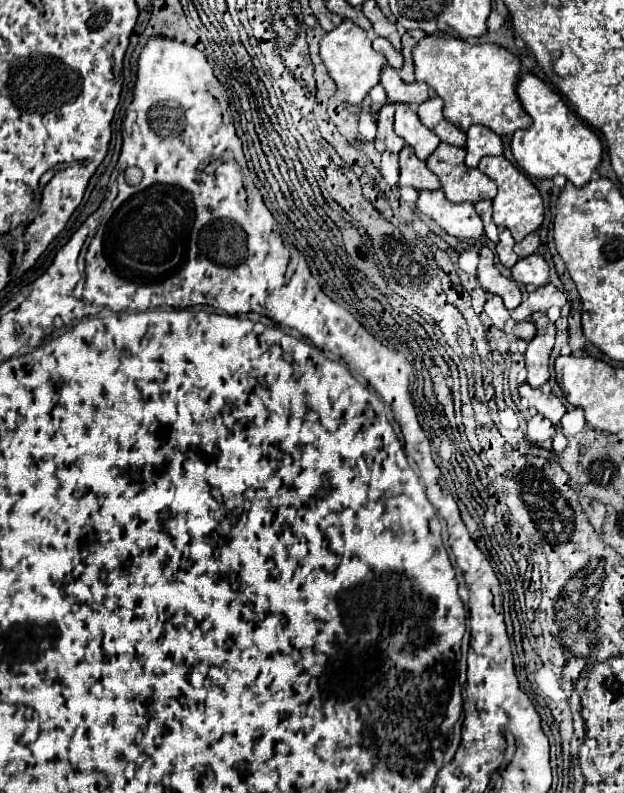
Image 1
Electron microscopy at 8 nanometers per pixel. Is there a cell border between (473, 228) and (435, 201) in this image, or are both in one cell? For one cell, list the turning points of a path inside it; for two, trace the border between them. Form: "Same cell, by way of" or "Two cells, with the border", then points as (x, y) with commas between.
Same cell, by way of (463, 226)

